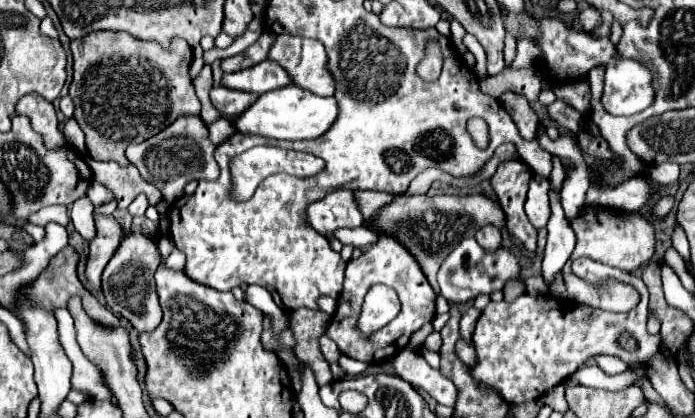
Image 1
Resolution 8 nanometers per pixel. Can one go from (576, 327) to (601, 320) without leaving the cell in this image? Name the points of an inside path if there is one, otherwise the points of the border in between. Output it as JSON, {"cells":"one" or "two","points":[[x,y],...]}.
{"cells":"one","points":[[588,321]]}

